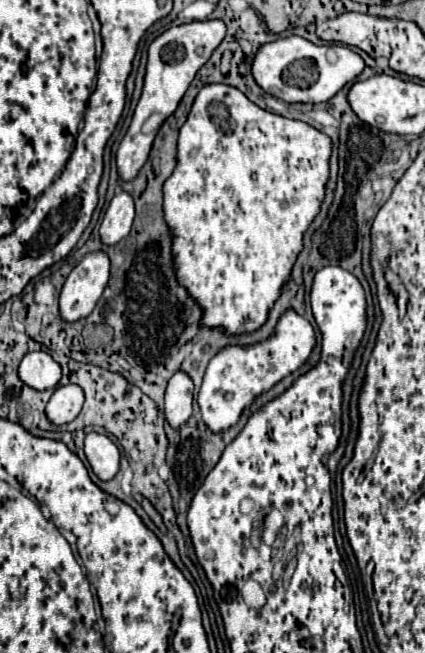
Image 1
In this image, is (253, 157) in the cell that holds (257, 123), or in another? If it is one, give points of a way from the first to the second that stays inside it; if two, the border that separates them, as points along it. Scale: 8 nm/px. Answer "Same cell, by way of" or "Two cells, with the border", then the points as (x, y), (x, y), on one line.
Same cell, by way of (269, 129), (279, 147)

